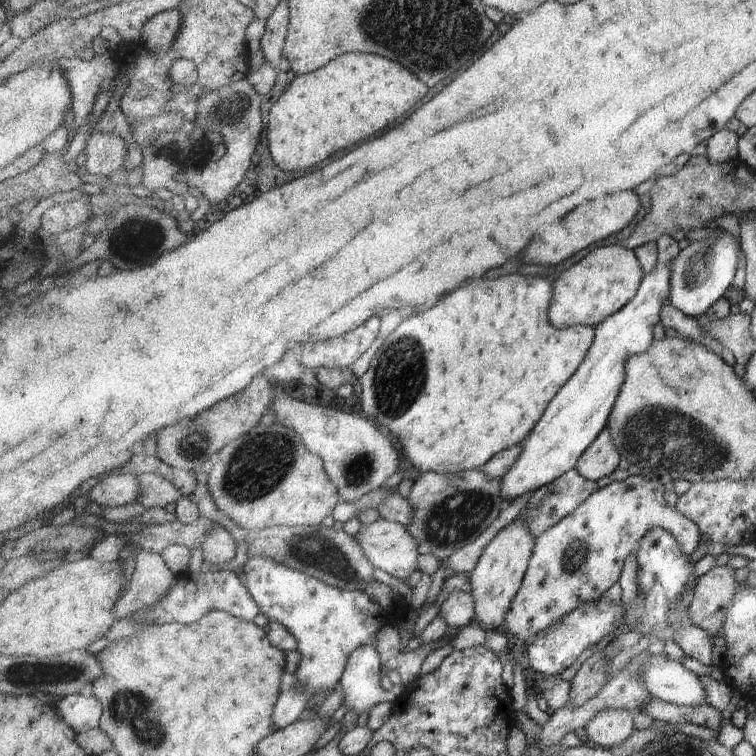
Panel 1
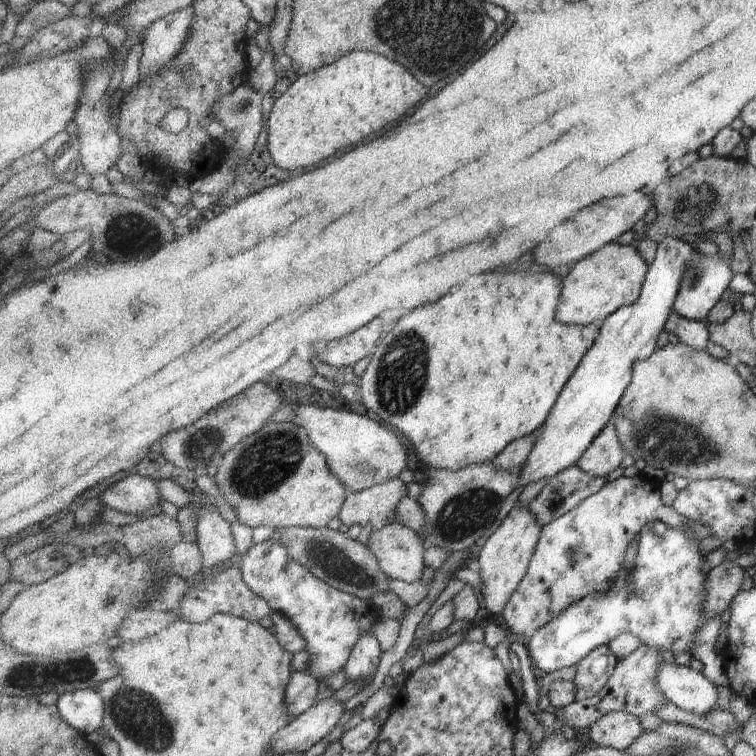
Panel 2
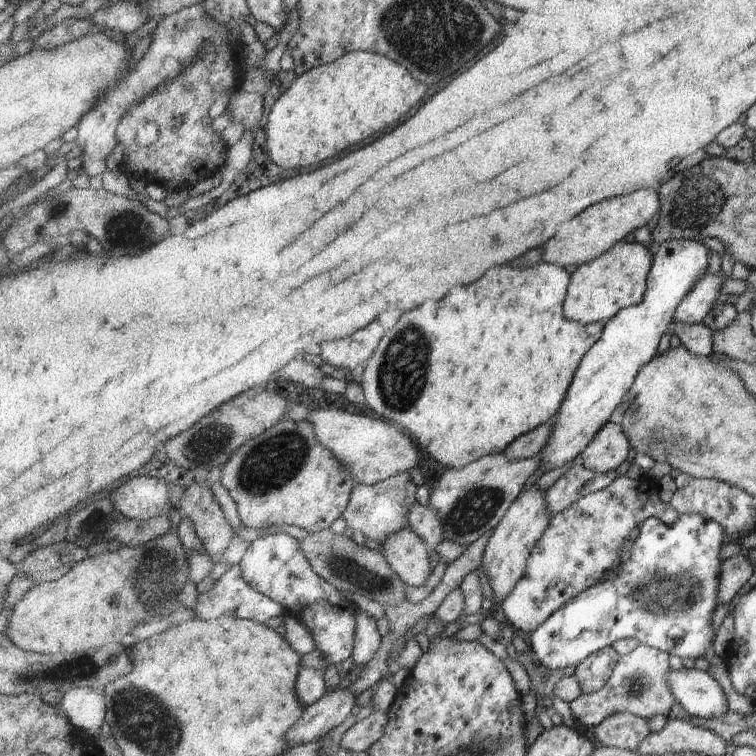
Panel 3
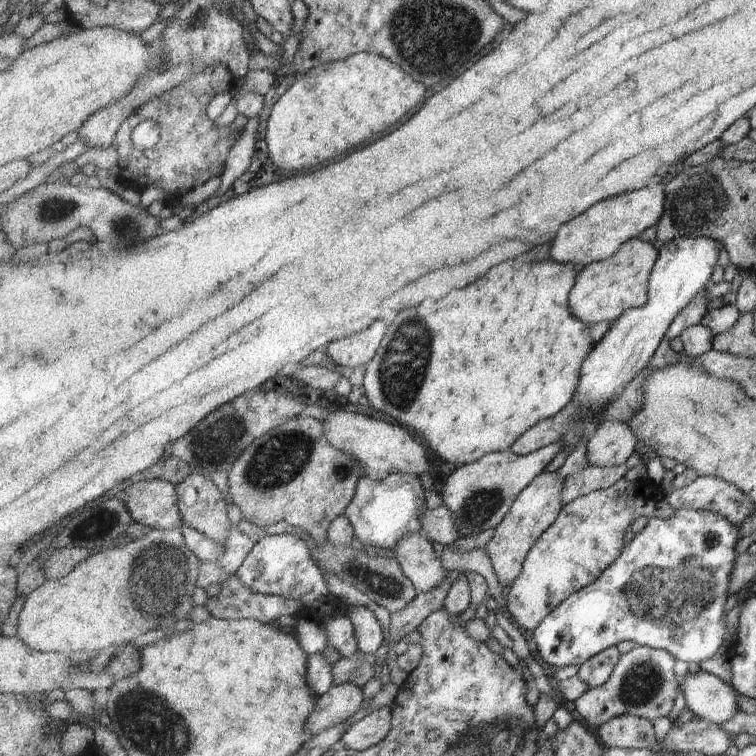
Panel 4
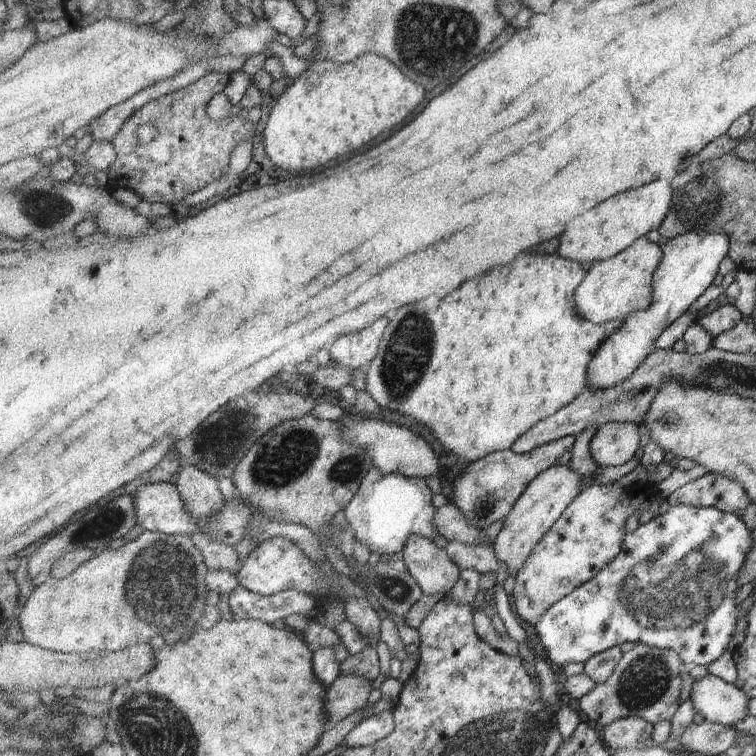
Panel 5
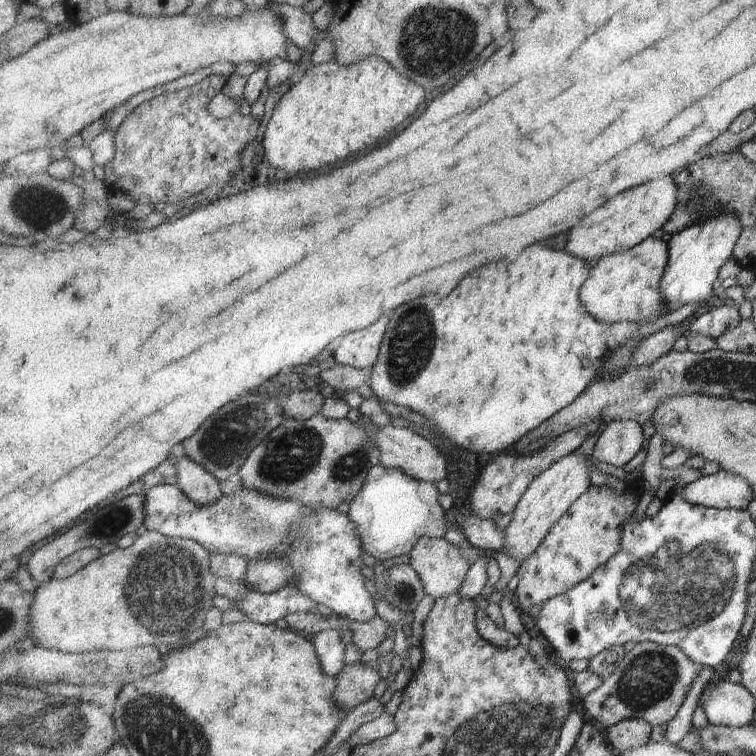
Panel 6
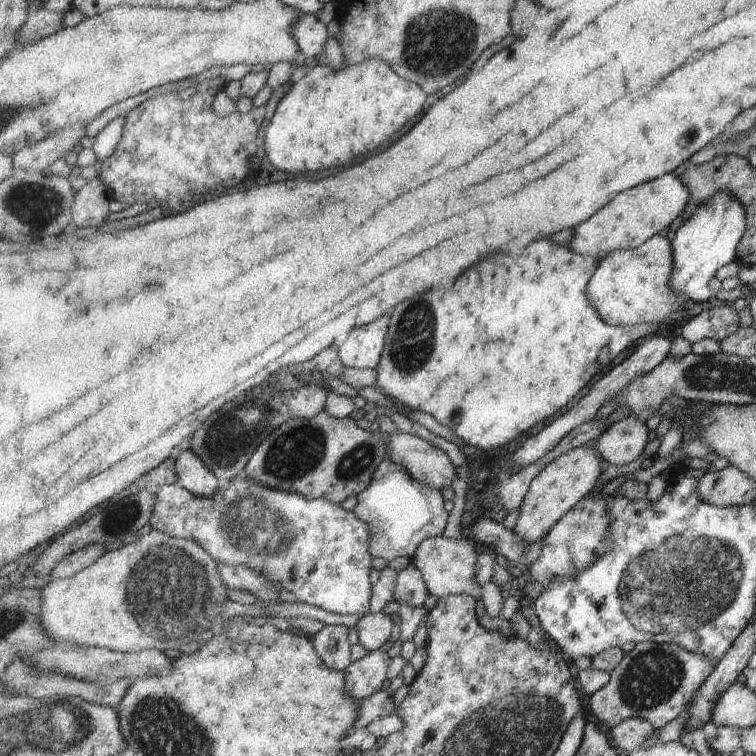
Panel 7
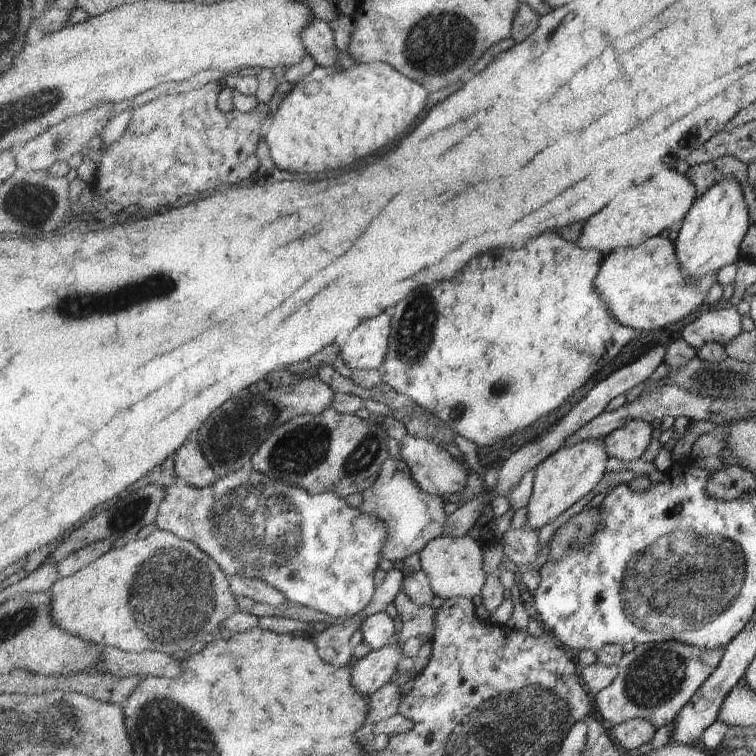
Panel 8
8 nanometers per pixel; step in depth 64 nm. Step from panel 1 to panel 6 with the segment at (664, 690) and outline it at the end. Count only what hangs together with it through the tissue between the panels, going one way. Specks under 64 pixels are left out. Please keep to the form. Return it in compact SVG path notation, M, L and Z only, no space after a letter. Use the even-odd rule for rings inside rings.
M711 679L701 688L697 704L702 708L708 724L737 728L753 720L753 700L738 682Z

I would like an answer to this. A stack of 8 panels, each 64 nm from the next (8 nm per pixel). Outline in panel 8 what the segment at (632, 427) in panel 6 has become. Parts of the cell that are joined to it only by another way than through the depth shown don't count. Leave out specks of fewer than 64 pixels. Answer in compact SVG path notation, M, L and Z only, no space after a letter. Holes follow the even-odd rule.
M631 420L604 439L605 450L611 458L631 462L647 452L657 433L649 421Z

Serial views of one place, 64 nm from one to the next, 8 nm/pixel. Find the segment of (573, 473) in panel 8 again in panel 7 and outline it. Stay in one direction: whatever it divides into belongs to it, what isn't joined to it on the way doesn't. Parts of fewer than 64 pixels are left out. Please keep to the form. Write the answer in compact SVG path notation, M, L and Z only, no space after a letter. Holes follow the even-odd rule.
M582 446L559 456L549 463L543 472L532 482L529 494L521 509L515 527L512 529L527 546L543 540L556 524L572 510L589 492L597 486L603 474L603 458L597 447Z

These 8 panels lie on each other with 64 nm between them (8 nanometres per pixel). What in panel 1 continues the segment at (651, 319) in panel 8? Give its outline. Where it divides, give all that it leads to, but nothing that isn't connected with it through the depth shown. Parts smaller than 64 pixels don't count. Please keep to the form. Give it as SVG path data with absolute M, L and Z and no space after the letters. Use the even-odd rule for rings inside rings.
M605 245L592 251L561 273L553 282L551 320L555 326L567 328L577 325L596 327L625 308L637 294L645 276L634 248Z

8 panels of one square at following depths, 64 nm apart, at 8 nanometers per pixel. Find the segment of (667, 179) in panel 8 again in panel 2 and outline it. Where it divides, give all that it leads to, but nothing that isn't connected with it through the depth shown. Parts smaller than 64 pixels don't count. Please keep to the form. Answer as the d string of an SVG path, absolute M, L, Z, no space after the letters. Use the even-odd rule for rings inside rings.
M633 192L627 196L619 196L619 198L609 198L603 200L599 204L593 204L581 212L577 212L577 216L573 220L567 220L565 224L557 226L549 240L543 242L537 250L535 250L535 260L539 264L551 266L551 268L559 268L559 266L569 266L587 258L593 252L597 252L599 248L603 248L605 244L615 243L619 236L623 236L625 232L633 230L635 224L639 220L643 220L647 216L647 212L655 207L653 197L645 194L645 192Z

